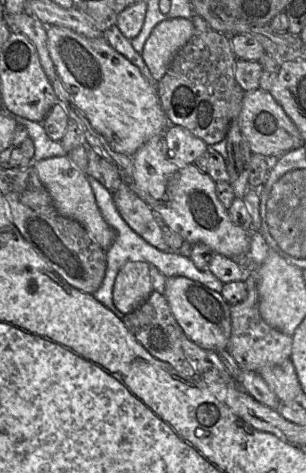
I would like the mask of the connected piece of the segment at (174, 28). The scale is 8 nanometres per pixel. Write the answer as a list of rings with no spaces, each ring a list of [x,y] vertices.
[[[186,18],[165,20],[154,27],[142,58],[156,81],[163,78],[175,55],[196,32],[193,22]]]

